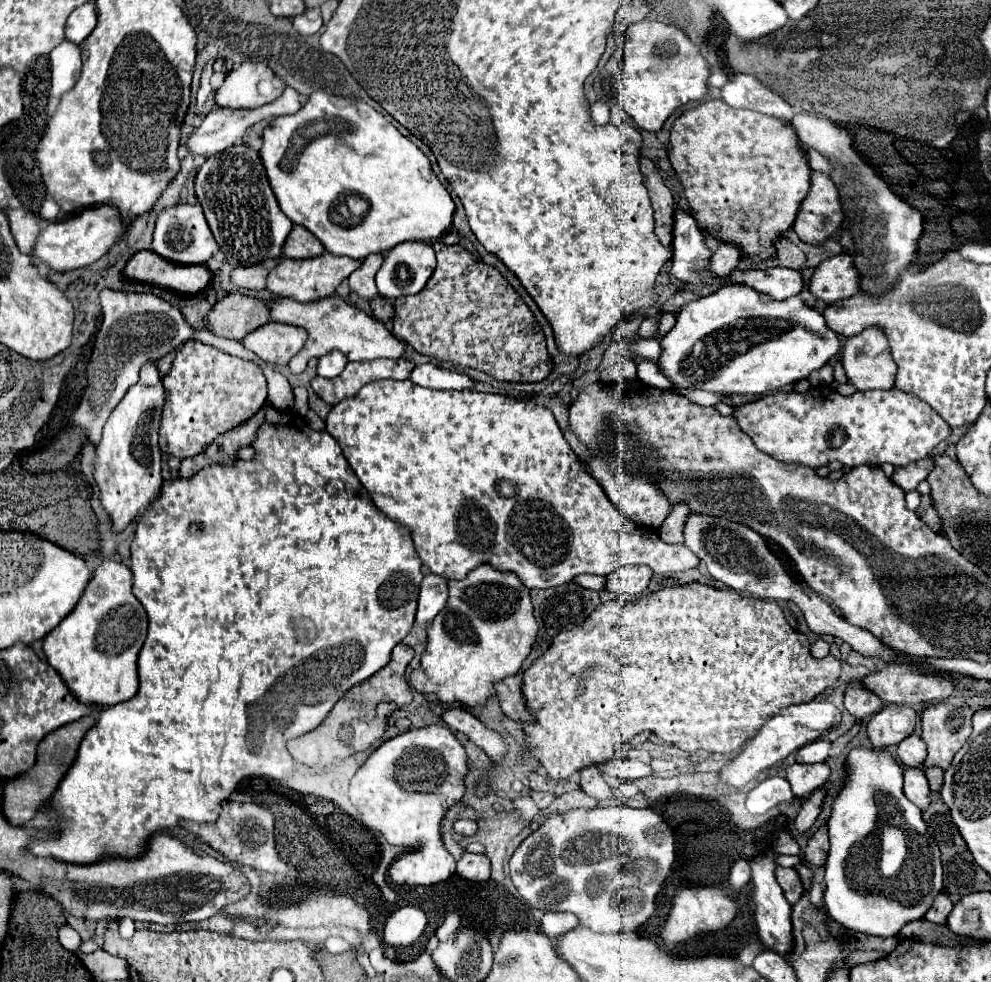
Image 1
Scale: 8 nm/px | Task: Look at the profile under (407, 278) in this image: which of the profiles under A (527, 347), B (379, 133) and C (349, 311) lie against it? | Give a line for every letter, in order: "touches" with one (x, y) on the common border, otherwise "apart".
A: touches (426, 280)
B: touches (409, 240)
C: apart

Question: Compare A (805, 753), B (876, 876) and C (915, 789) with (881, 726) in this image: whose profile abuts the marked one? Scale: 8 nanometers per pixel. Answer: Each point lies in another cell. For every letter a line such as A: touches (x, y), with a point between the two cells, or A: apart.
A: apart
B: touches (879, 748)
C: apart

